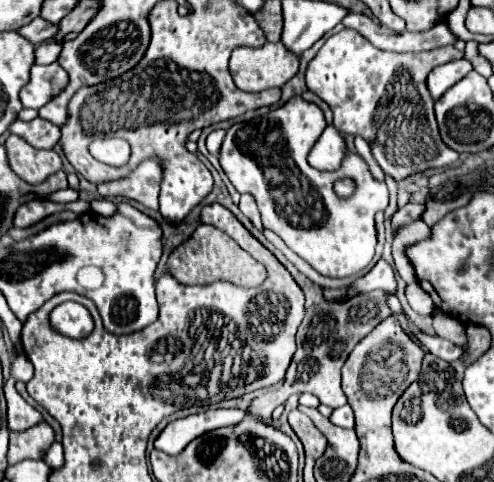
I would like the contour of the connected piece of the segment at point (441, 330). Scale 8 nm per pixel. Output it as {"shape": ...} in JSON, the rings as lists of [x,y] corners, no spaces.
{"shape":[[[434,316],[434,330],[438,336],[464,346],[466,344],[466,326],[448,316]]]}

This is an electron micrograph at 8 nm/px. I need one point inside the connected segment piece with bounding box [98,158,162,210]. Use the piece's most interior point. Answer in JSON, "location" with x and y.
{"location":[143,184]}

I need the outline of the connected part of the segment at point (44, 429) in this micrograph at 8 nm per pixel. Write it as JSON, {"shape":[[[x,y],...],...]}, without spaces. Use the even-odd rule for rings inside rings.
{"shape":[[[42,422],[24,432],[9,432],[9,447],[7,461],[14,465],[22,460],[44,460],[48,448],[54,444],[54,430]]]}

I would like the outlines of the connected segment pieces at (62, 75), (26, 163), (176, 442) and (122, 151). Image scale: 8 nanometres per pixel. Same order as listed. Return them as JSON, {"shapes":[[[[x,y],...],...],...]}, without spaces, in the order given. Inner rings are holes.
{"shapes":[[[[58,62],[48,66],[32,66],[30,82],[22,88],[20,100],[24,108],[42,108],[68,86],[68,74]]],[[[10,136],[6,140],[6,150],[12,170],[24,178],[28,184],[44,182],[52,172],[62,170],[62,156],[54,150],[38,150],[30,146],[20,136]]],[[[208,410],[200,414],[192,414],[180,420],[170,422],[160,436],[156,438],[154,446],[166,454],[180,454],[196,436],[202,436],[204,432],[224,428],[238,424],[248,414],[246,410]]],[[[106,137],[90,144],[90,154],[108,166],[120,167],[128,162],[131,149],[129,143],[123,139]]]]}

